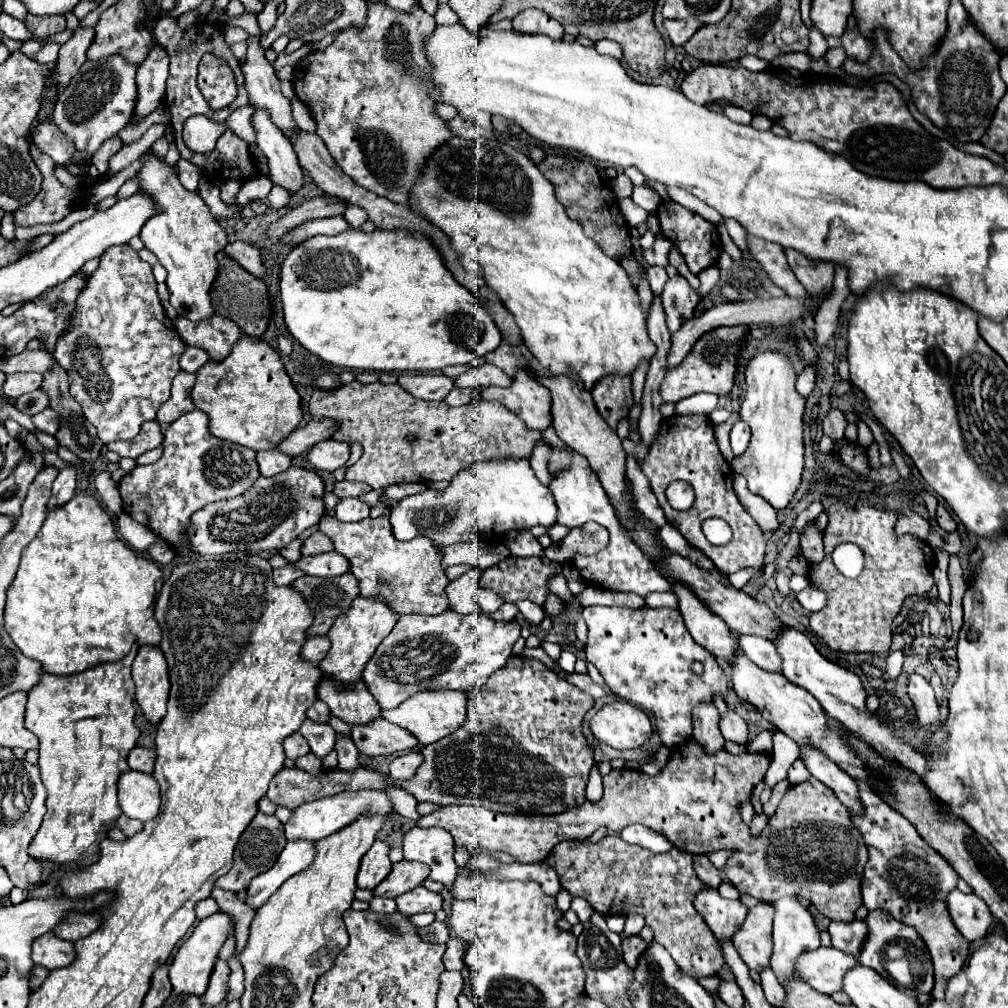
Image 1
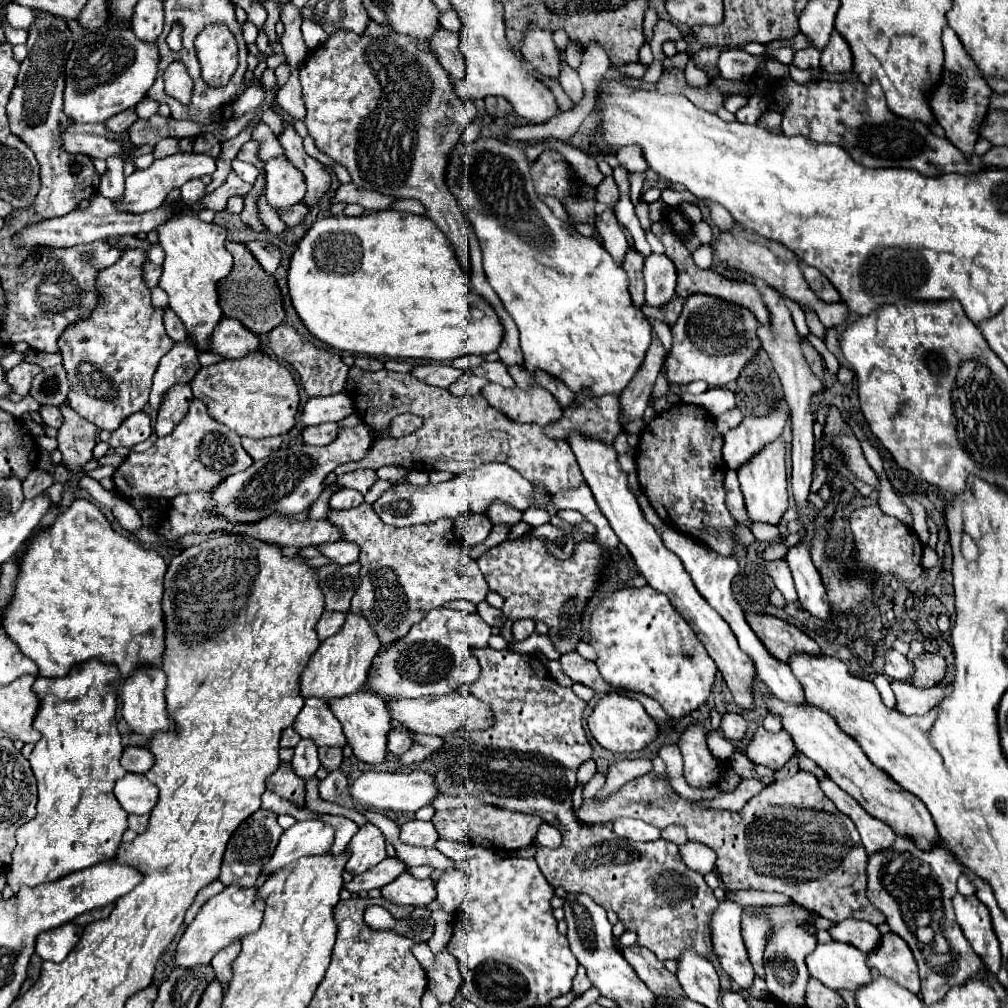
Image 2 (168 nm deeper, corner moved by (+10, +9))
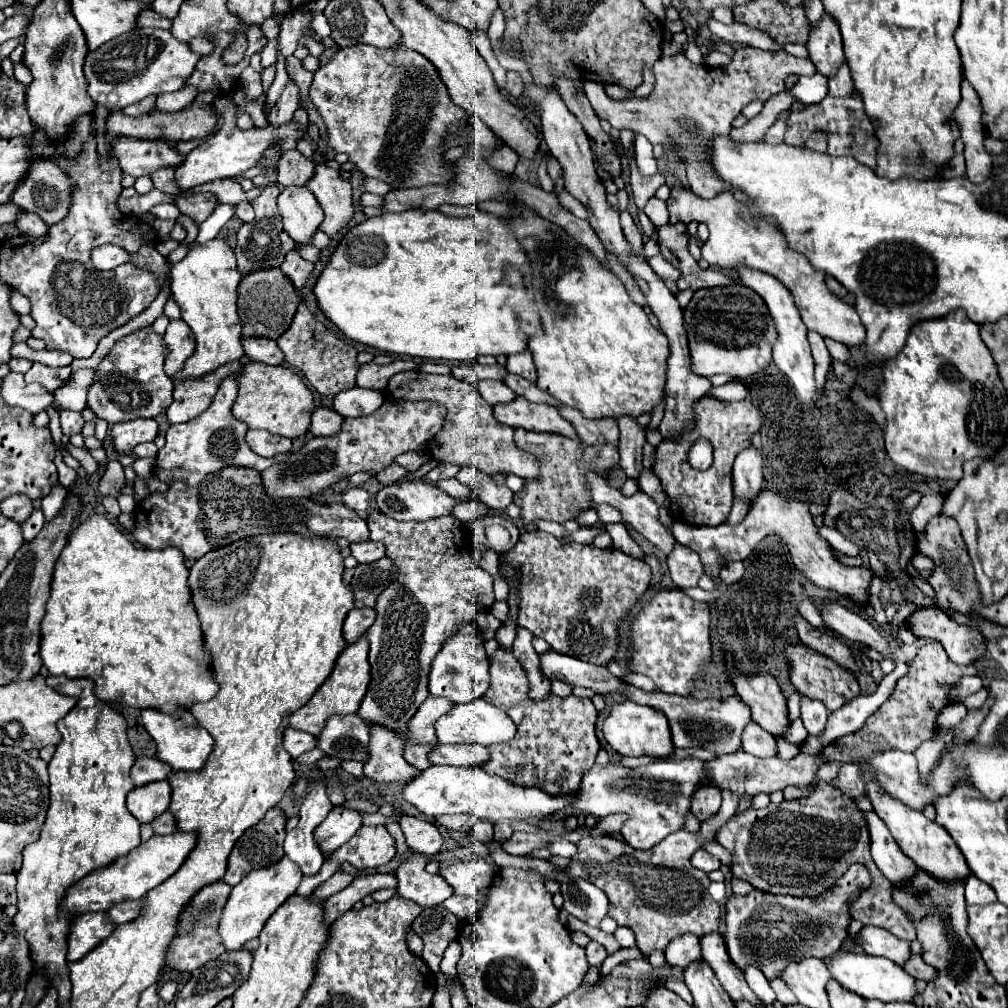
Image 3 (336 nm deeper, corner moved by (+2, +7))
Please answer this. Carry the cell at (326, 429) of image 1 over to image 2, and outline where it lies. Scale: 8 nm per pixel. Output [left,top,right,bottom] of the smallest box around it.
[301,391,355,425]

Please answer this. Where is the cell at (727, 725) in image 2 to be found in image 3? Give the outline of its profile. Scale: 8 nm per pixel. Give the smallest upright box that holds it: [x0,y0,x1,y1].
[743,723,777,757]

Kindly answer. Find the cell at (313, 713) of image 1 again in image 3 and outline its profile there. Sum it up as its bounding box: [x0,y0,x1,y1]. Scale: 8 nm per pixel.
[317,715,369,761]

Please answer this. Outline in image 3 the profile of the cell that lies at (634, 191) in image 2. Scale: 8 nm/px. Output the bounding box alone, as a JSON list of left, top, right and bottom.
[635,134,658,177]

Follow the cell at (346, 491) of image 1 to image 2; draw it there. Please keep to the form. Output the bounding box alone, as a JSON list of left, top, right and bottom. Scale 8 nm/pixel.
[337,471,377,493]

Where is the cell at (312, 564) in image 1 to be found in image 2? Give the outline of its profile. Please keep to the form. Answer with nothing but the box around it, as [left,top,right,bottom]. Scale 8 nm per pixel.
[317,541,359,565]

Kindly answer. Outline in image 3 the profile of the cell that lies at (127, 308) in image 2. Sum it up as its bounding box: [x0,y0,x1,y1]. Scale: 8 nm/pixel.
[87,329,173,425]

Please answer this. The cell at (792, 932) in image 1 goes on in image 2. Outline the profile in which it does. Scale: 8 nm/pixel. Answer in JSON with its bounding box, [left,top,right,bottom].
[765,923,815,1007]

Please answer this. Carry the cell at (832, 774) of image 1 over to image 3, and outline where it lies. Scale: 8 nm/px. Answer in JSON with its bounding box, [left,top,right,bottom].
[865,813,917,885]

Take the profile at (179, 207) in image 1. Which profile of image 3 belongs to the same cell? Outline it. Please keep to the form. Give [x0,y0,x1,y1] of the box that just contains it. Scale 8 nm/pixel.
[171,239,243,381]

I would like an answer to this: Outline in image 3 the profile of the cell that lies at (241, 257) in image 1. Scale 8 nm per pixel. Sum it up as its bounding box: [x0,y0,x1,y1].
[281,249,313,291]

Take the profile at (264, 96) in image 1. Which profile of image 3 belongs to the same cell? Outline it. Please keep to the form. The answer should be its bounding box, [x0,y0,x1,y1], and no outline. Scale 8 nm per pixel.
[307,167,355,237]

